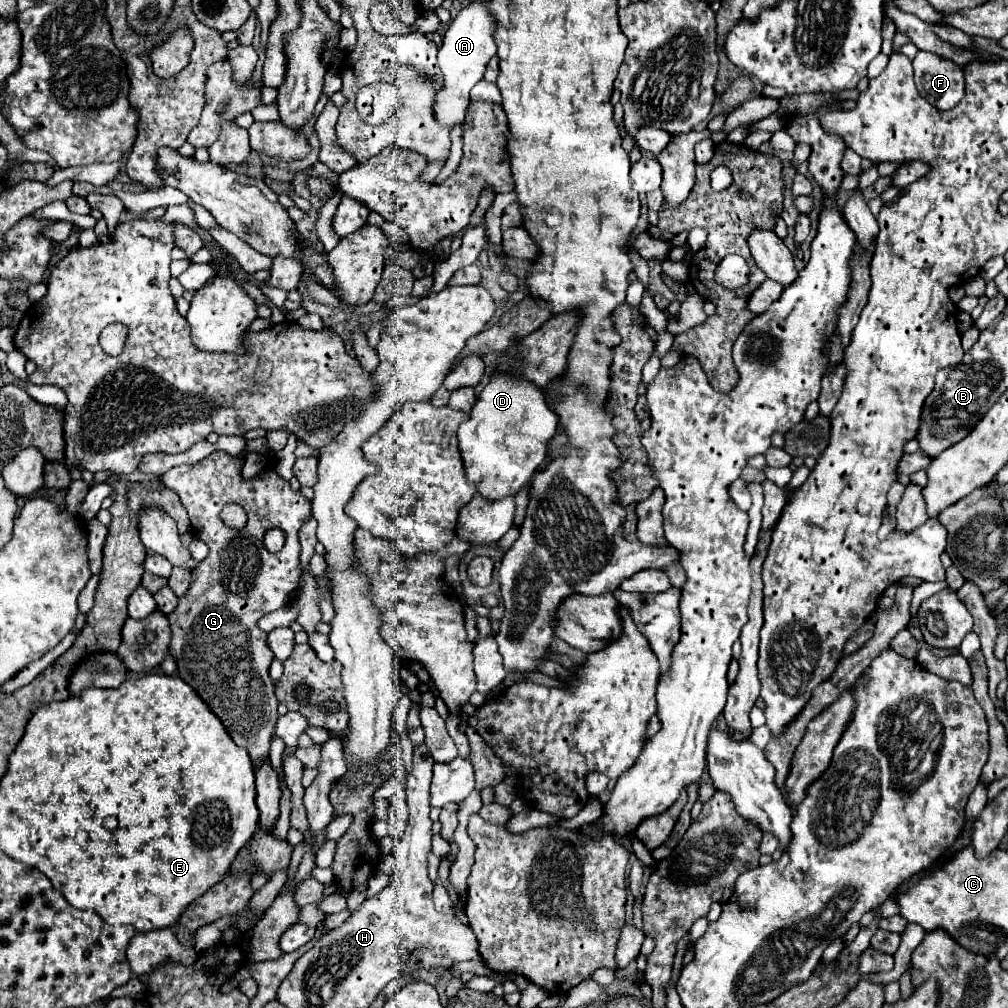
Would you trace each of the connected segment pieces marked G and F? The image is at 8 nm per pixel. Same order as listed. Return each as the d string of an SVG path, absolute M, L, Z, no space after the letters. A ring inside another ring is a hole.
M214 451L196 465L172 467L162 475L162 483L180 495L182 505L188 511L194 535L202 539L210 549L208 557L198 563L198 569L192 571L190 589L186 591L186 595L180 597L180 603L168 615L168 621L172 629L170 653L176 657L178 675L190 687L194 687L196 693L208 703L214 715L224 723L234 743L248 749L256 767L268 757L270 739L274 737L274 727L278 719L278 699L274 695L274 683L268 675L274 653L266 643L266 633L256 627L256 621L270 611L288 607L290 597L296 597L302 575L298 531L312 517L312 511L310 501L300 491L292 491L290 483L282 479L272 465L260 469L260 473L252 479L242 477L242 467L244 459L232 457L224 451ZM226 503L238 503L248 513L248 525L242 531L232 531L220 521L218 515ZM274 527L286 533L286 543L278 553L270 553L264 547L264 533Z
M918 51L914 57L914 81L920 95L942 111L956 107L964 95L962 69L930 51Z

